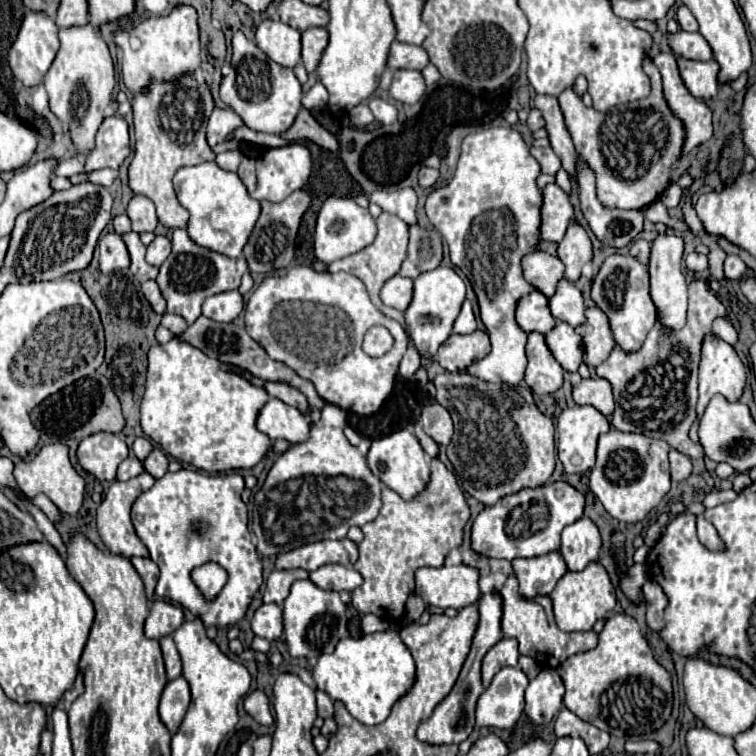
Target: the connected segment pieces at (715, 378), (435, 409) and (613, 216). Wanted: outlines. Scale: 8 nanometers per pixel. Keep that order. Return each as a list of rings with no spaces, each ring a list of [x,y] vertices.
[[[714,334],[706,336],[704,344],[702,344],[702,360],[700,360],[700,374],[698,374],[698,390],[700,390],[698,418],[690,428],[690,438],[694,442],[698,442],[698,424],[700,424],[698,420],[702,418],[702,414],[704,414],[708,402],[712,400],[712,396],[722,394],[722,396],[726,396],[726,400],[740,400],[744,384],[746,384],[746,370],[744,370],[742,360],[738,358],[736,350],[730,344],[726,344],[724,340],[720,340],[718,336],[714,336]]]
[[[430,402],[422,410],[422,428],[424,432],[440,446],[448,446],[452,438],[452,418],[446,408],[442,408],[438,402]]]
[[[582,158],[576,162],[576,184],[580,190],[580,208],[584,212],[584,218],[602,244],[622,248],[636,240],[638,232],[642,230],[642,212],[606,208],[596,196],[594,172],[586,168],[586,162]]]

